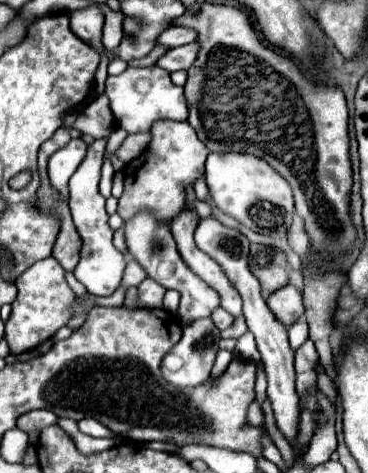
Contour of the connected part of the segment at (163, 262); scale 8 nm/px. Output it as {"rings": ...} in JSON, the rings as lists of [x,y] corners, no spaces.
{"rings":[[[141,211],[141,213],[137,213],[133,219],[129,219],[125,223],[125,239],[127,239],[129,253],[133,255],[133,259],[137,263],[141,263],[141,267],[147,271],[147,275],[151,279],[155,279],[165,289],[175,289],[175,291],[181,293],[179,319],[183,323],[189,323],[189,321],[199,319],[199,317],[207,317],[207,315],[211,315],[219,307],[219,295],[217,295],[217,291],[209,289],[209,285],[205,285],[181,261],[181,257],[177,253],[177,247],[175,247],[175,241],[173,241],[173,235],[171,235],[171,231],[169,231],[167,225],[157,223],[149,213]]]}

